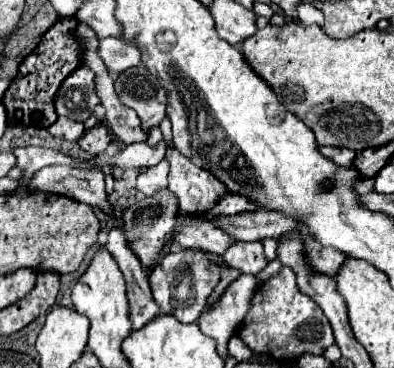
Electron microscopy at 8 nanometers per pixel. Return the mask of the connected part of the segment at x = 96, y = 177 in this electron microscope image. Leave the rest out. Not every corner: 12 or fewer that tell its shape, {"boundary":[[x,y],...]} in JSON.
{"boundary":[[45,166],[30,192],[67,194],[113,216],[105,176],[71,166]]}

